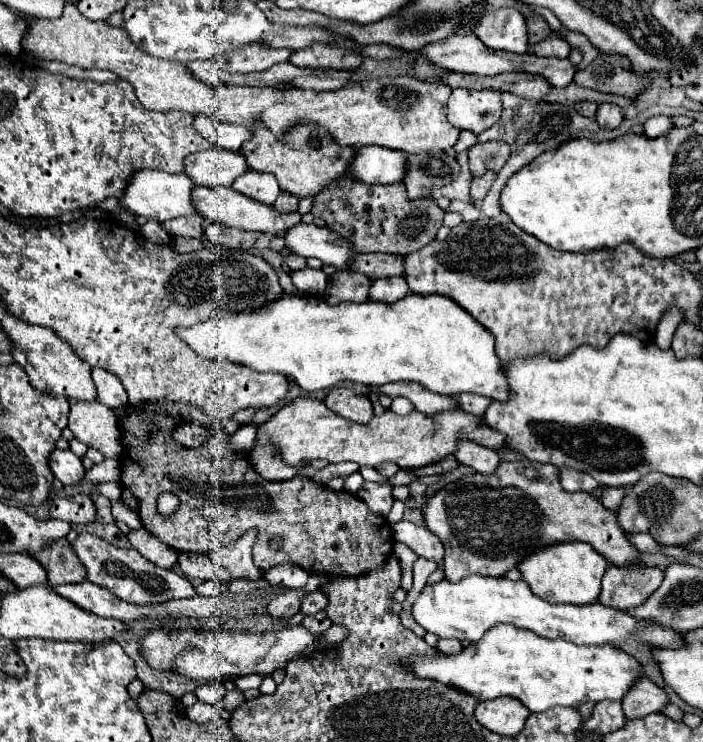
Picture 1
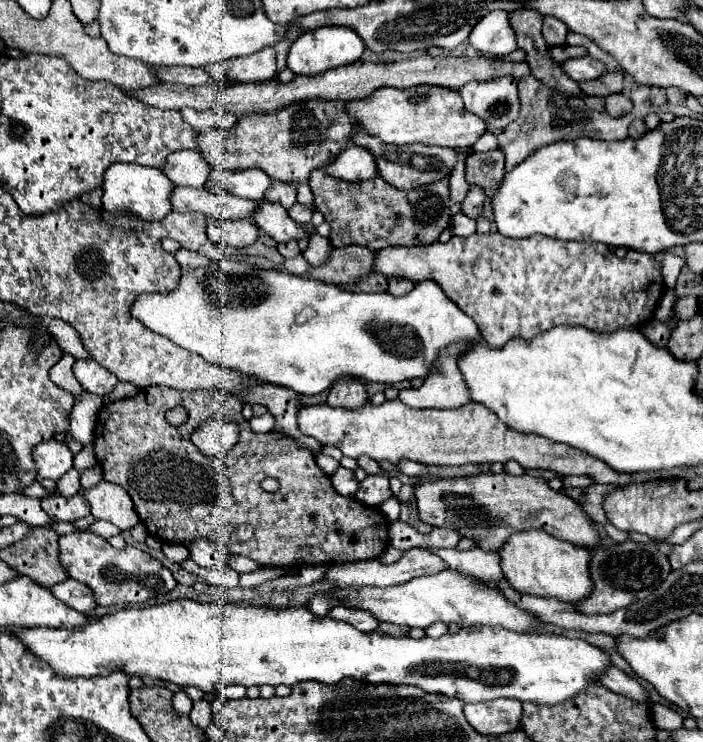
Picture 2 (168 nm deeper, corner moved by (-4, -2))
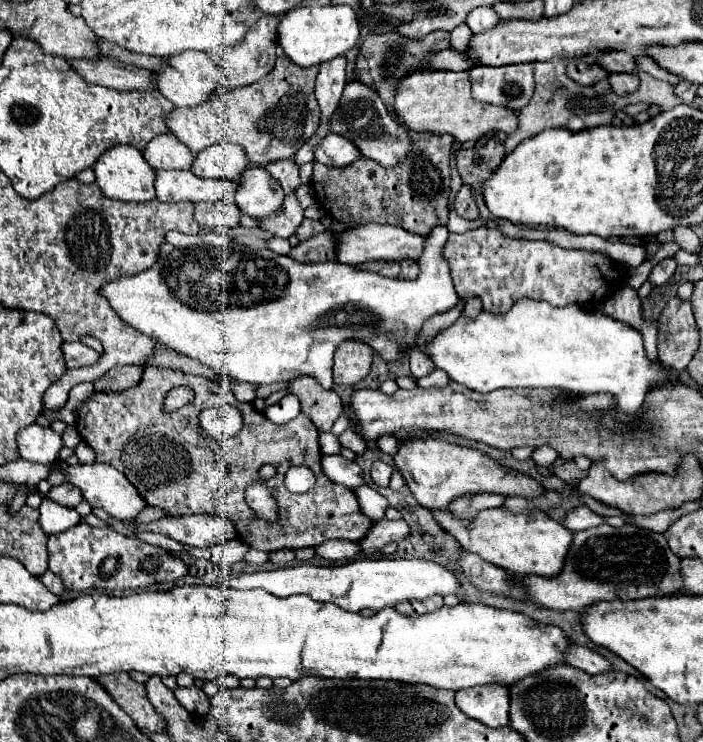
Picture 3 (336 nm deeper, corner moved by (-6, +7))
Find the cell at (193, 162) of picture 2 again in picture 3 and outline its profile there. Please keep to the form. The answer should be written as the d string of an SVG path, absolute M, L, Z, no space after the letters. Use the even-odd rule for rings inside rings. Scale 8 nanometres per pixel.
M171 133L157 135L141 151L153 169L189 169L193 153Z

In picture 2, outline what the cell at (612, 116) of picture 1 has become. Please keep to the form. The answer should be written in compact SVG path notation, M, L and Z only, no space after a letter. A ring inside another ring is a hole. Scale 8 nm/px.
M613 94L613 96L609 96L607 102L605 102L605 112L607 112L609 116L613 116L613 118L621 118L621 116L629 114L631 108L633 108L631 100L629 100L627 96L623 96L623 94Z

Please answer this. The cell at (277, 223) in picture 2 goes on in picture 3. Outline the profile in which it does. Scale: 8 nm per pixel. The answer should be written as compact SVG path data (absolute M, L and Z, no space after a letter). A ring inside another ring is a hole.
M247 167L235 191L235 203L241 213L247 213L255 219L279 211L283 197L283 189L279 189L279 183L265 171L265 167Z

